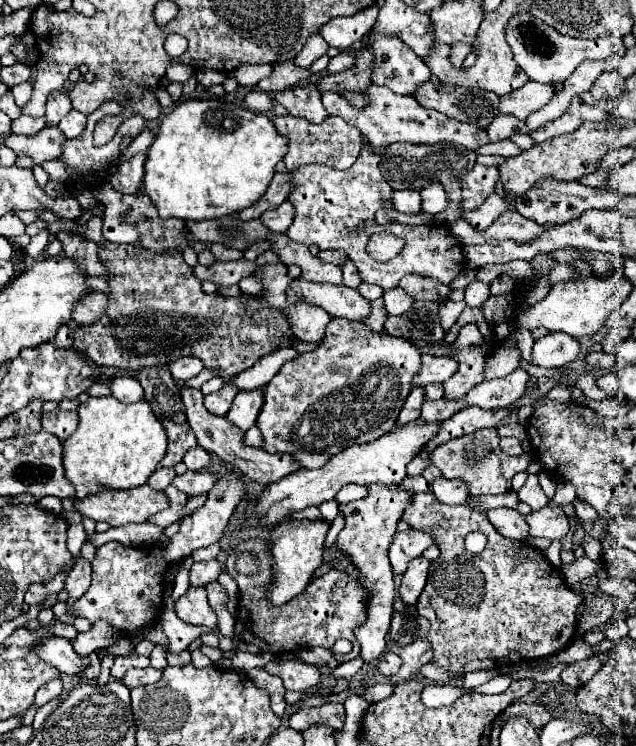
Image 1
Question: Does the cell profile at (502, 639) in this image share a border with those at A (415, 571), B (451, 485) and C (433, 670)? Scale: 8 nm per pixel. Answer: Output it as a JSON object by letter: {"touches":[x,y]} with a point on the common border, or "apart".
{"A":{"touches":[425,584]},"B":{"touches":[445,503]},"C":{"touches":[441,667]}}

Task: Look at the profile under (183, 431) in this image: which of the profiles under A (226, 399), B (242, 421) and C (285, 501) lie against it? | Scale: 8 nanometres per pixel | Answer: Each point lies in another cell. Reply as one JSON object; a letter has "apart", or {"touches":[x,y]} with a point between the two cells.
{"A":"apart","B":"apart","C":"apart"}

